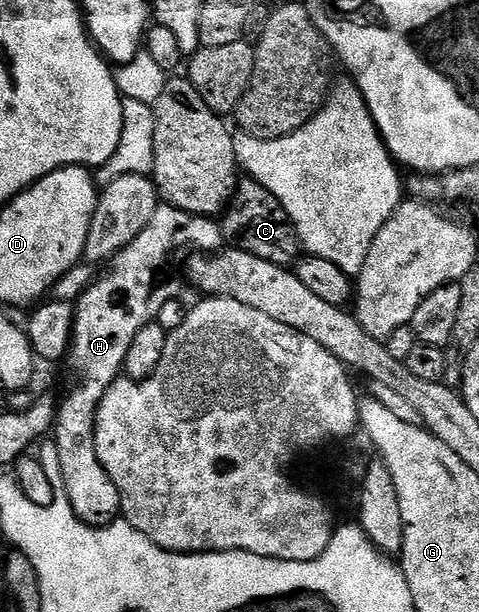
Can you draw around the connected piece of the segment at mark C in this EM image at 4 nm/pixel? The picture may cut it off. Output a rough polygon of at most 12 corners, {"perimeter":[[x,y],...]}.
{"perimeter":[[239,181],[220,225],[227,243],[290,268],[298,234],[280,200]]}

